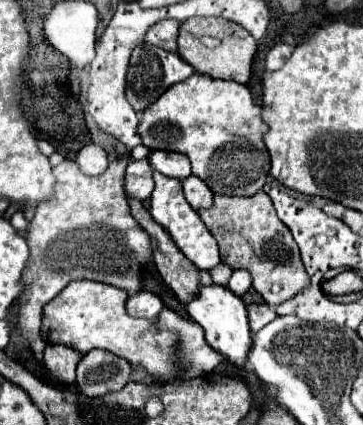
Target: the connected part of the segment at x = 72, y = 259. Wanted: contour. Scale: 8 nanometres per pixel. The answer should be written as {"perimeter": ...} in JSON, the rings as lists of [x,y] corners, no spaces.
{"perimeter":[[[118,156],[110,162],[110,168],[96,178],[82,174],[72,160],[64,160],[52,168],[56,176],[56,198],[36,208],[26,232],[30,248],[30,256],[22,272],[26,286],[16,300],[16,330],[26,344],[40,338],[42,308],[72,280],[96,280],[122,288],[130,294],[140,290],[140,268],[152,258],[152,252],[148,234],[132,218],[128,198],[122,188],[128,162],[128,156]]]}

